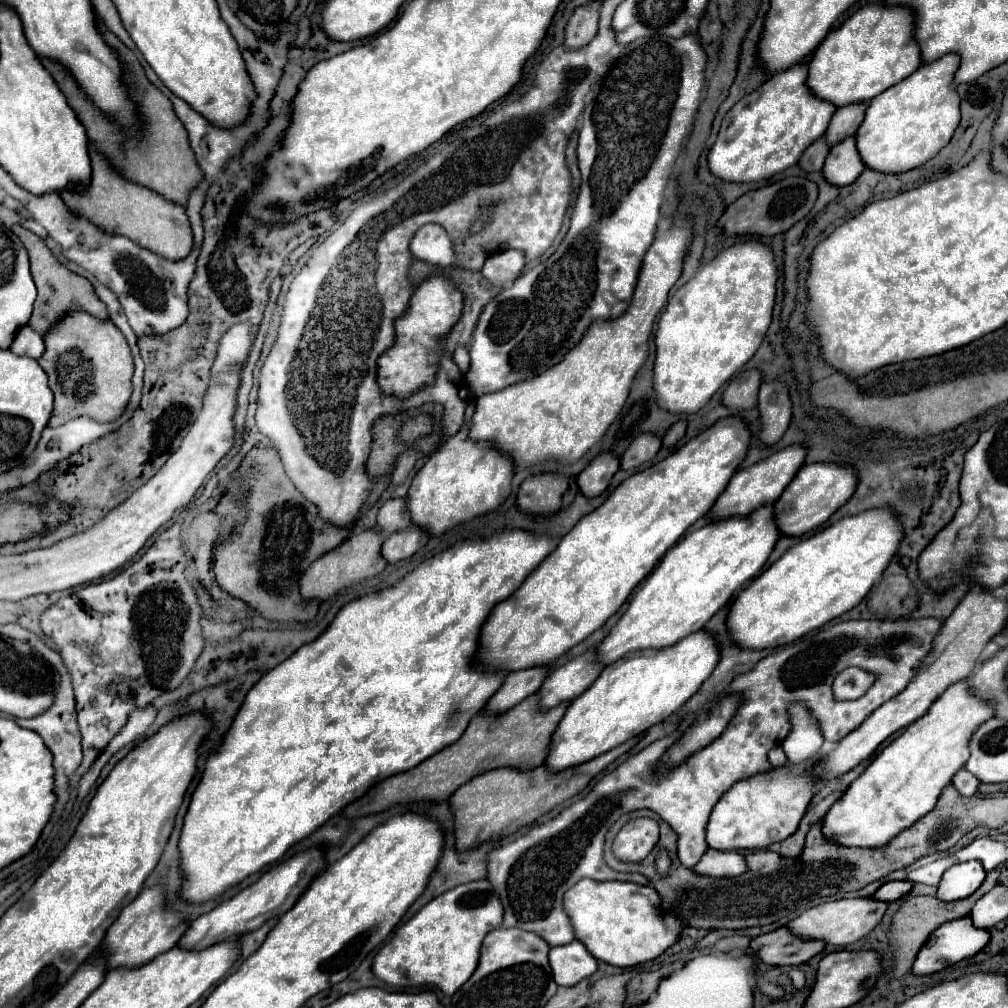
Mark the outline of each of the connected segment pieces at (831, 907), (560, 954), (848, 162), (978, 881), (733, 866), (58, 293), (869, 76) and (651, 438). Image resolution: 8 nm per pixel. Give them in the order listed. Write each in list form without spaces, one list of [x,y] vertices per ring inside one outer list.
[[[872,897],[840,899],[840,901],[832,901],[832,903],[820,903],[808,911],[804,911],[800,917],[790,921],[788,927],[802,939],[824,939],[830,945],[844,947],[844,945],[852,945],[858,939],[866,937],[882,921],[886,909],[888,909],[886,901],[878,901]]]
[[[580,941],[550,949],[550,967],[554,981],[562,987],[572,987],[598,969],[598,961]]]
[[[846,137],[830,149],[822,171],[832,185],[848,185],[864,171],[864,167],[866,165],[856,149],[856,139]]]
[[[964,861],[958,863],[954,867],[950,867],[944,875],[942,881],[938,885],[938,899],[944,901],[956,901],[956,899],[964,899],[968,895],[972,895],[984,881],[986,871],[982,867],[980,861]]]
[[[708,849],[694,871],[712,877],[736,877],[744,873],[744,857],[738,851]]]
[[[14,225],[12,231],[18,235],[18,239],[24,243],[24,247],[30,255],[30,271],[32,271],[32,279],[38,287],[38,299],[36,299],[34,313],[32,313],[30,323],[28,323],[36,333],[40,333],[42,337],[48,335],[52,325],[56,325],[60,319],[64,319],[68,313],[74,313],[74,311],[84,311],[96,319],[110,319],[106,305],[96,297],[94,287],[90,285],[88,279],[62,267],[58,263],[58,259],[52,255],[52,251],[44,245],[44,241],[40,237],[36,237],[32,231],[28,231],[20,225]]]
[[[874,1],[852,13],[838,29],[830,31],[808,63],[808,87],[836,107],[870,101],[896,85],[922,65],[916,41],[916,13],[906,5]]]
[[[642,433],[638,435],[630,447],[626,449],[626,453],[622,455],[622,469],[632,469],[632,467],[638,467],[646,461],[650,461],[662,447],[662,439],[656,437],[654,433]]]

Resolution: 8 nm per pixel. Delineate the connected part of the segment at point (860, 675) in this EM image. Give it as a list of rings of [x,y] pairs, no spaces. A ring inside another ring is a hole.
[[[848,667],[834,679],[836,699],[858,699],[874,681],[874,675],[868,675],[860,667]]]

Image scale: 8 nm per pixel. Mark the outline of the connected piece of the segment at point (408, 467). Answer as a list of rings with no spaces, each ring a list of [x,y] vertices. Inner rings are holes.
[[[408,451],[408,453],[400,455],[398,465],[396,465],[396,469],[394,469],[394,475],[392,475],[392,485],[404,483],[404,479],[408,477],[408,473],[410,473],[410,471],[414,469],[414,465],[416,465],[416,459],[418,459],[418,455],[416,455],[414,451]]]

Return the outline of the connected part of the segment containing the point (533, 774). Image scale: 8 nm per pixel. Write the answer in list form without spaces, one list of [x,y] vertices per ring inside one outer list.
[[[644,733],[610,749],[604,755],[598,755],[576,767],[568,767],[564,771],[550,771],[546,765],[534,767],[530,771],[522,771],[516,767],[498,767],[470,779],[450,797],[456,817],[456,847],[460,851],[472,849],[484,841],[496,841],[502,835],[514,833],[518,827],[536,821],[540,815],[552,811],[556,805],[578,795],[598,773],[602,773],[620,755],[628,753],[642,737]]]

